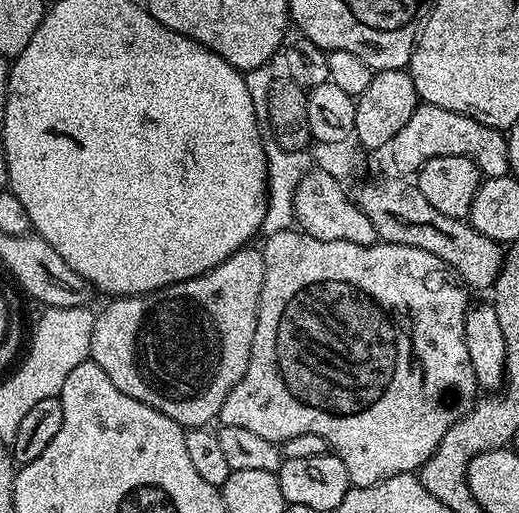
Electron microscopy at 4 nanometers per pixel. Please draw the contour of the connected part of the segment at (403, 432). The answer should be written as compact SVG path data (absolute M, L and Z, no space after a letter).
M296 227L267 234L266 240L268 242L262 245L264 278L250 363L246 367L246 375L242 375L230 395L226 395L220 408L219 424L246 427L252 433L262 435L262 439L277 443L294 439L294 435L322 435L334 456L346 463L349 482L355 487L370 487L394 475L416 473L426 463L426 459L430 459L438 443L442 443L442 435L446 435L446 431L454 427L458 419L465 417L478 397L474 367L470 367L470 354L466 351L464 334L464 320L470 308L469 290L461 284L456 272L446 262L438 259L438 255L430 255L430 251L422 251L422 247L389 241L380 241L374 245L323 241L314 239Z

